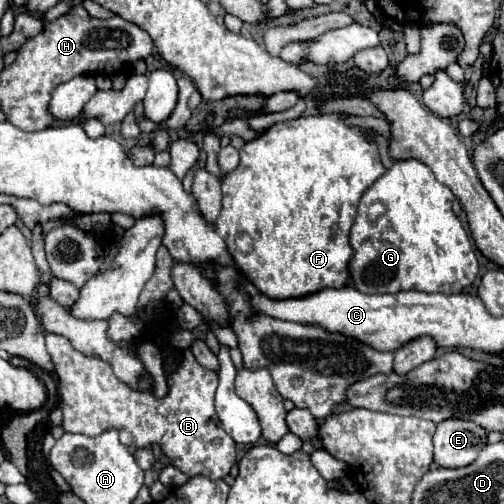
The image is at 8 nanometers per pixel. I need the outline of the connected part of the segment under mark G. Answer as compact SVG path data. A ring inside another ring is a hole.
M420 160L394 162L394 166L386 170L384 176L380 176L360 200L358 216L350 230L350 246L354 256L348 264L348 272L352 286L364 294L396 294L402 290L456 294L468 288L478 274L478 262L470 237L462 228L458 216L452 212L452 200L454 194L450 188L440 184L432 170ZM368 202L384 202L388 212L372 222L368 218Z

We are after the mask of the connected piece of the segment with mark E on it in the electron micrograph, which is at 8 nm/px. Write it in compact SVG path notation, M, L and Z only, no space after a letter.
M444 420L434 434L434 462L442 468L462 468L472 464L486 446L486 436L488 432L470 420Z

